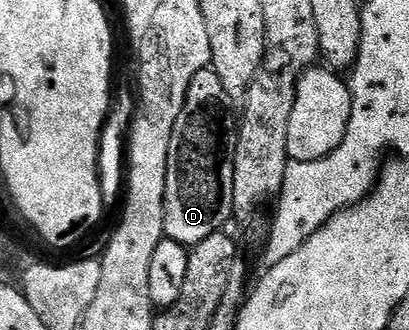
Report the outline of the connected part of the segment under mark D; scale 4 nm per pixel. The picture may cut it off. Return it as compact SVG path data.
M213 70L201 71L191 81L179 121L171 129L171 149L167 153L167 181L165 182L165 238L181 243L187 249L199 245L206 237L222 230L228 219L234 218L233 190L235 169L233 149L235 146L235 119L229 116L231 100L223 89L223 81Z

